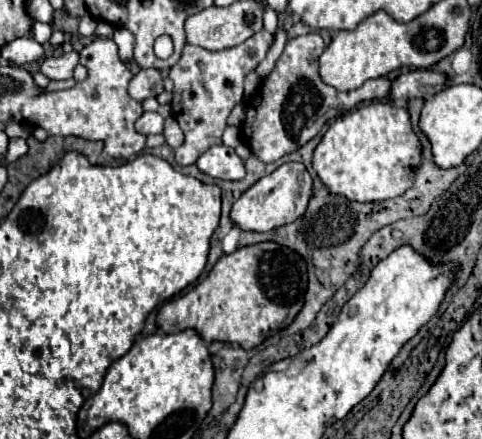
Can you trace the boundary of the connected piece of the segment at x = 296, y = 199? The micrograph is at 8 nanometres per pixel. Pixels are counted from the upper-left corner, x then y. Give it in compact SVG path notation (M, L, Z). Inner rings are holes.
M295 161L283 163L271 175L265 175L263 179L259 179L235 201L231 209L231 219L243 231L259 231L259 233L271 231L299 219L305 213L311 195L313 195L313 179L305 169L305 165Z

